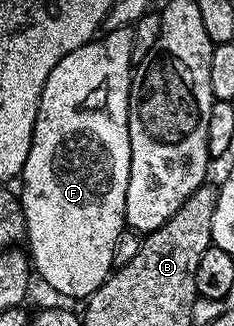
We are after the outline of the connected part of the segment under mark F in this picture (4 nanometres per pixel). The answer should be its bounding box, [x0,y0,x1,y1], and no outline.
[19,27,133,300]

